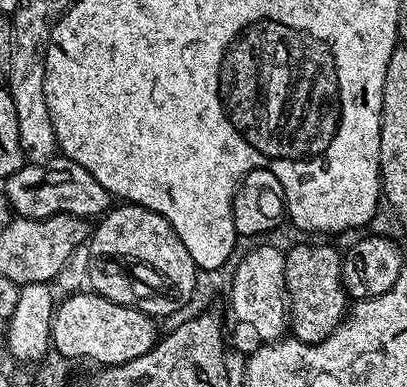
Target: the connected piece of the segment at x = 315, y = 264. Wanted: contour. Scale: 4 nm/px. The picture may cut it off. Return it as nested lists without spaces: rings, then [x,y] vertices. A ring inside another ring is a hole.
[[[334,244],[295,246],[285,253],[285,283],[289,302],[289,333],[301,343],[321,343],[344,321],[349,312],[343,288],[343,259]]]

